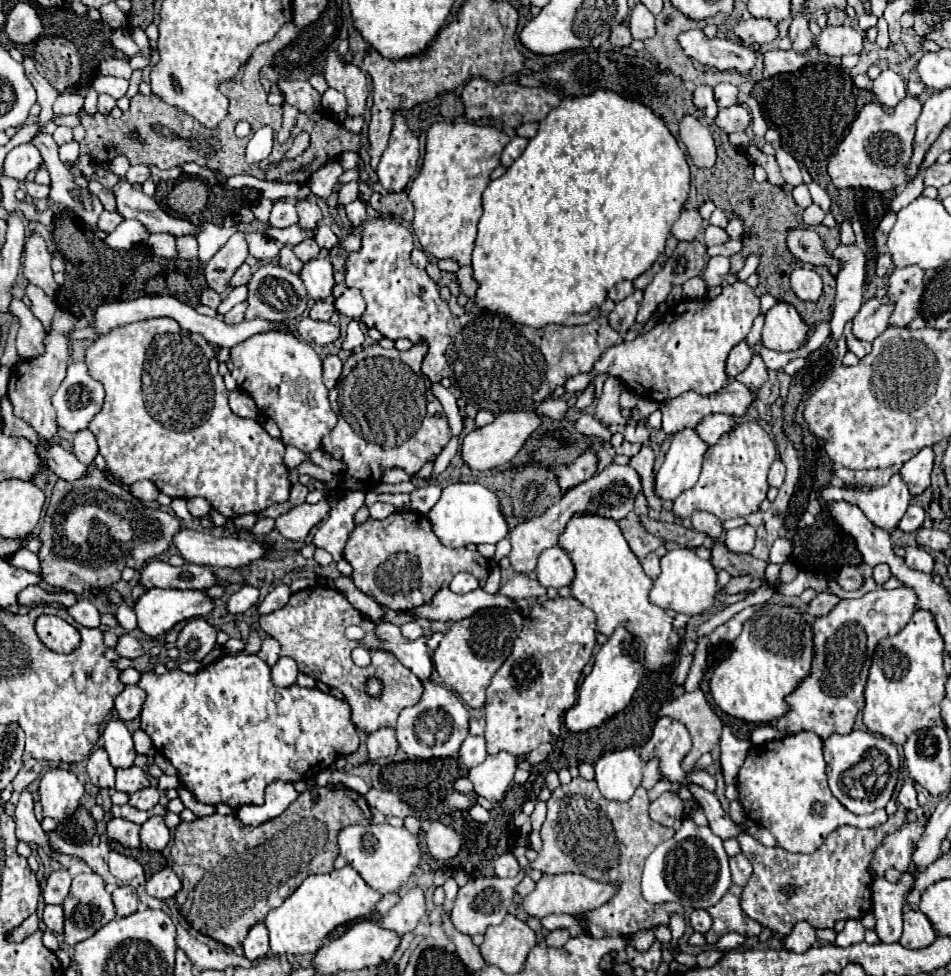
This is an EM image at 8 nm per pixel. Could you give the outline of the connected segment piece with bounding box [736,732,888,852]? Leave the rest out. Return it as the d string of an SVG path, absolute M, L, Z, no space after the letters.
M800 732L766 742L762 746L752 746L738 772L736 786L746 818L768 828L778 840L778 846L788 852L814 852L822 846L828 834L844 824L856 828L874 828L884 824L888 818L884 808L878 808L866 816L856 816L846 812L846 808L834 800L826 782L822 740L814 732Z

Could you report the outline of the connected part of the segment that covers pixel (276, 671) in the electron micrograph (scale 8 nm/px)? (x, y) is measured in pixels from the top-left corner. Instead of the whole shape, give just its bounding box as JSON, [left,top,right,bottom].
[272,658,298,688]

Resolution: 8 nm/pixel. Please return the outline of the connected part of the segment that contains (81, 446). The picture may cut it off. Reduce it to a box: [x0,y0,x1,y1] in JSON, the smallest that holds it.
[72,430,98,464]

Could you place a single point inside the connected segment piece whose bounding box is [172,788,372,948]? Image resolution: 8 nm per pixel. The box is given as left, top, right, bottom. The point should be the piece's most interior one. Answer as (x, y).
(232, 874)

